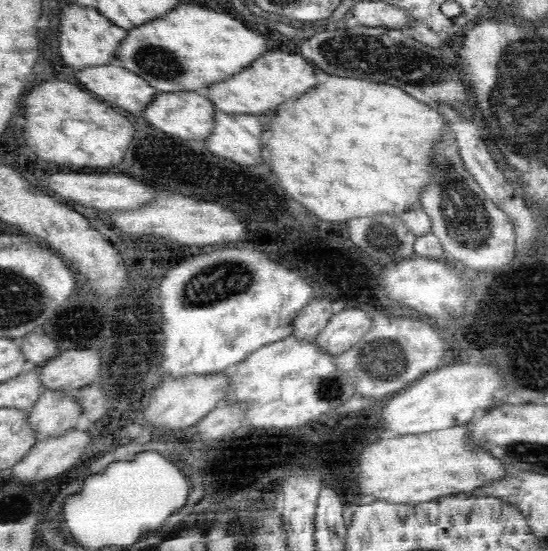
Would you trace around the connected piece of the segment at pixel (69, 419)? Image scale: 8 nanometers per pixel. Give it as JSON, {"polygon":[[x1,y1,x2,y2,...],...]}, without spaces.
{"polygon":[[43,390,29,411,28,424,36,442,41,442,73,432,79,414,81,409,71,395]]}

